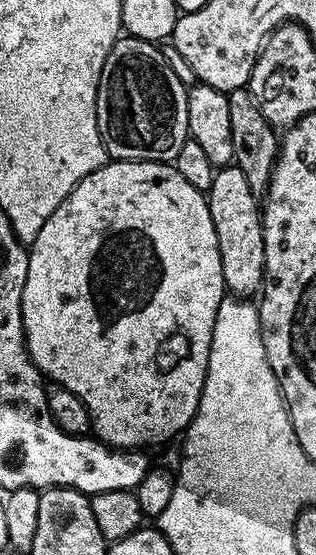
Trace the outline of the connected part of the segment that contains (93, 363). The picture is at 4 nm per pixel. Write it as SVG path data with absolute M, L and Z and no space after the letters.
M109 160L95 172L88 174L69 193L67 200L63 200L63 204L59 204L59 208L55 208L55 212L51 212L51 217L47 219L47 224L43 224L43 228L39 228L39 236L35 236L35 240L28 247L28 251L29 267L27 268L27 280L23 284L21 315L23 316L23 328L25 329L25 345L29 347L29 357L33 359L33 363L37 365L37 369L41 371L46 379L58 382L63 388L71 388L71 392L75 392L75 396L79 396L83 400L83 404L89 406L91 420L93 421L92 433L100 438L101 441L107 443L108 446L119 450L136 450L138 448L157 446L160 442L165 442L168 438L175 437L177 433L178 437L182 432L188 430L191 420L201 403L201 393L207 380L207 368L209 367L209 353L211 352L211 340L213 339L213 329L215 328L215 316L219 312L219 304L227 297L225 281L223 280L223 264L219 260L219 240L215 240L215 224L211 224L211 212L209 211L206 195L202 191L191 188L191 184L187 184L187 180L183 180L183 176L179 176L176 165L168 162Z

